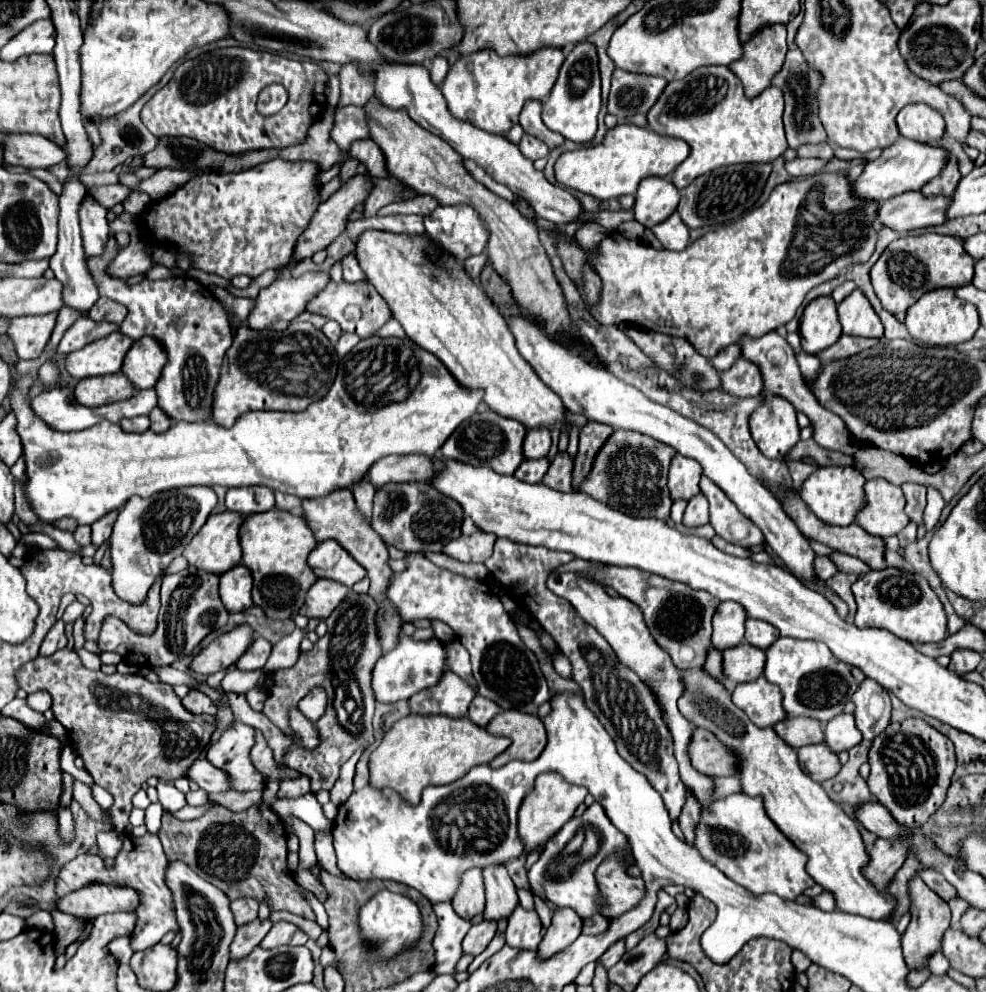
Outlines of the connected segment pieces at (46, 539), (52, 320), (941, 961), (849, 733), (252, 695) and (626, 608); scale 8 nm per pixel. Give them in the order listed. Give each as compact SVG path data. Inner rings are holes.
M30 532L28 534L22 535L18 543L19 542L21 542L21 544L25 544L25 546L35 545L38 548L41 547L47 550L59 547L57 543L53 539L51 539L48 535L36 532Z
M57 312L13 318L7 332L15 342L17 356L23 360L37 358L47 346L55 324L57 324Z
M935 952L935 954L931 954L931 956L927 958L927 966L929 966L929 970L931 970L933 974L945 974L947 968L949 968L949 962L945 960L945 956L943 956L941 952Z
M841 714L827 722L825 726L825 744L835 752L845 752L857 746L863 740L863 734L859 732L853 714Z
M255 687L251 689L249 692L247 692L246 698L249 702L249 705L251 708L255 711L262 711L264 707L264 702L267 698L267 695L263 690L261 690L258 687Z
M553 572L547 580L547 588L569 600L577 614L587 622L591 624L593 628L597 628L605 640L611 644L611 648L617 652L617 658L633 668L633 672L637 672L641 676L641 680L645 680L653 690L655 690L655 696L659 696L659 704L661 704L661 710L665 712L665 722L669 724L669 730L673 734L673 740L675 740L675 758L679 762L679 774L681 774L681 780L683 784L697 796L697 800L707 806L709 804L709 796L711 796L711 788L713 788L713 782L709 776L703 776L699 774L691 762L689 762L689 756L687 756L687 744L691 740L691 734L693 734L693 724L689 724L689 720L685 720L685 716L681 716L681 712L677 710L677 700L681 698L683 694L683 684L681 684L681 672L673 666L671 658L667 656L667 652L653 640L653 636L649 634L649 628L645 626L643 622L643 614L641 610L627 598L621 598L621 596L609 596L605 586L601 586L599 582L595 580L589 580L587 576L581 576L577 572Z

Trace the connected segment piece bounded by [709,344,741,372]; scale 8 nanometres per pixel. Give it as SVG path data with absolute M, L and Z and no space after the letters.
M731 344L731 346L727 346L727 348L723 348L717 356L713 356L713 358L709 358L709 362L719 370L719 372L723 372L723 370L727 370L727 368L731 368L731 364L737 360L741 356L741 350L739 350L739 346L737 344Z

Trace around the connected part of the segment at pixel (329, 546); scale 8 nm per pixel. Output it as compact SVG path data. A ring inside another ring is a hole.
M337 540L317 542L307 562L315 576L337 580L349 588L367 576L365 568L361 568L361 564L357 564L357 560L353 560L353 556Z

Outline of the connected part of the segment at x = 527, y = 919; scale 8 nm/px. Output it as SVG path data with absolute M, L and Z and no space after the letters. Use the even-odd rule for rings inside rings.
M517 906L513 914L509 916L507 926L507 944L521 950L537 950L543 932L541 932L541 920L535 910L525 910L523 906Z

